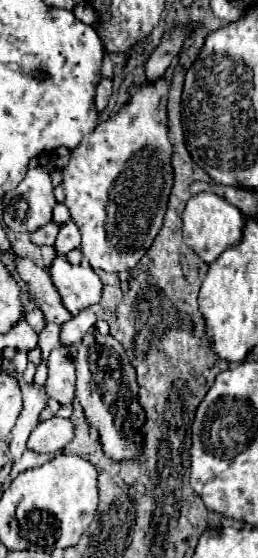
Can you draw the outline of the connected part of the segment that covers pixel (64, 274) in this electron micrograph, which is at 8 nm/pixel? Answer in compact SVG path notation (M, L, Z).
M64 255L54 259L50 277L60 291L64 307L72 315L78 315L82 309L98 303L102 297L102 281L96 271L88 265L70 265Z

